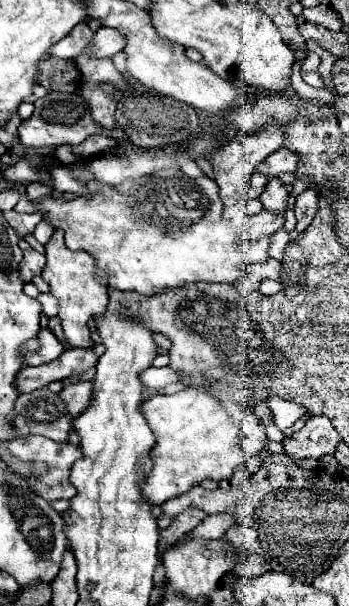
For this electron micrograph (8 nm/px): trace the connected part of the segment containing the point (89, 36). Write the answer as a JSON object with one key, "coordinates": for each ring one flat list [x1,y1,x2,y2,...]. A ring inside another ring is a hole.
{"coordinates":[[83,22,69,36,59,40,59,44,49,48,49,56,57,54,59,58,73,60,73,58,81,56,91,46,91,42,93,42,93,30]]}

